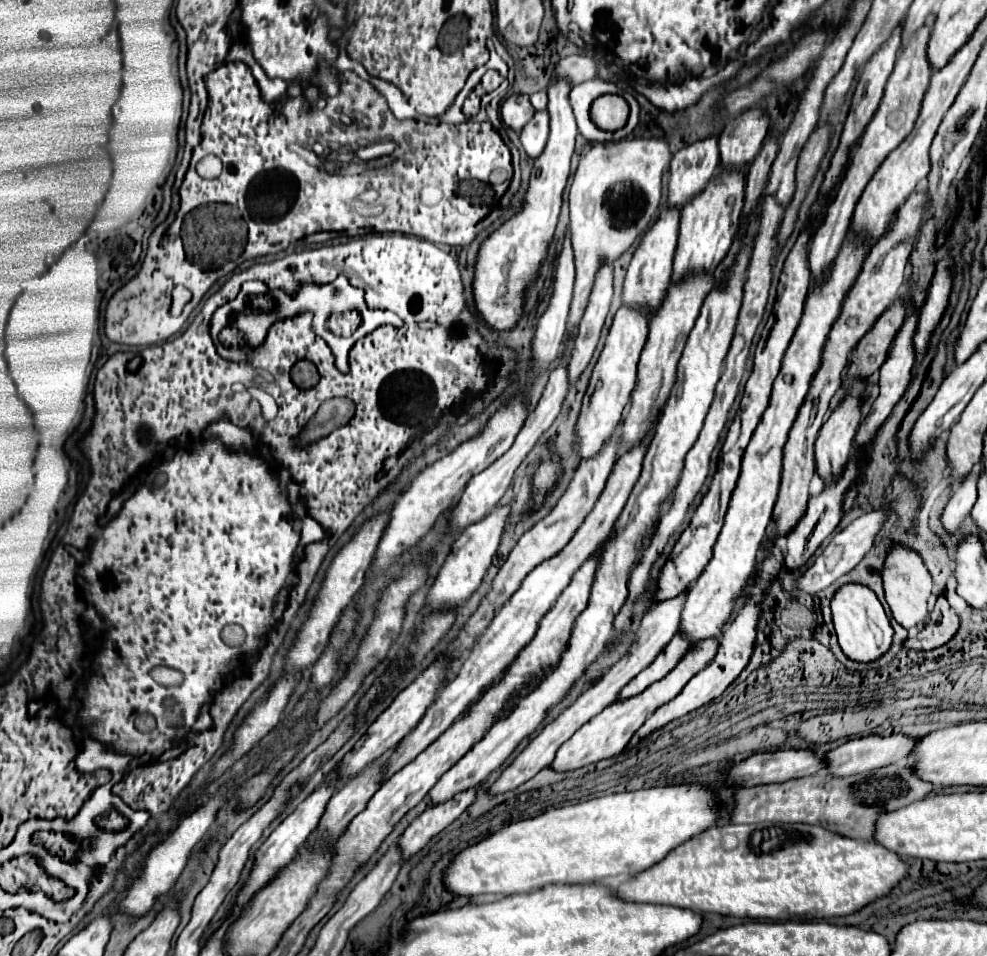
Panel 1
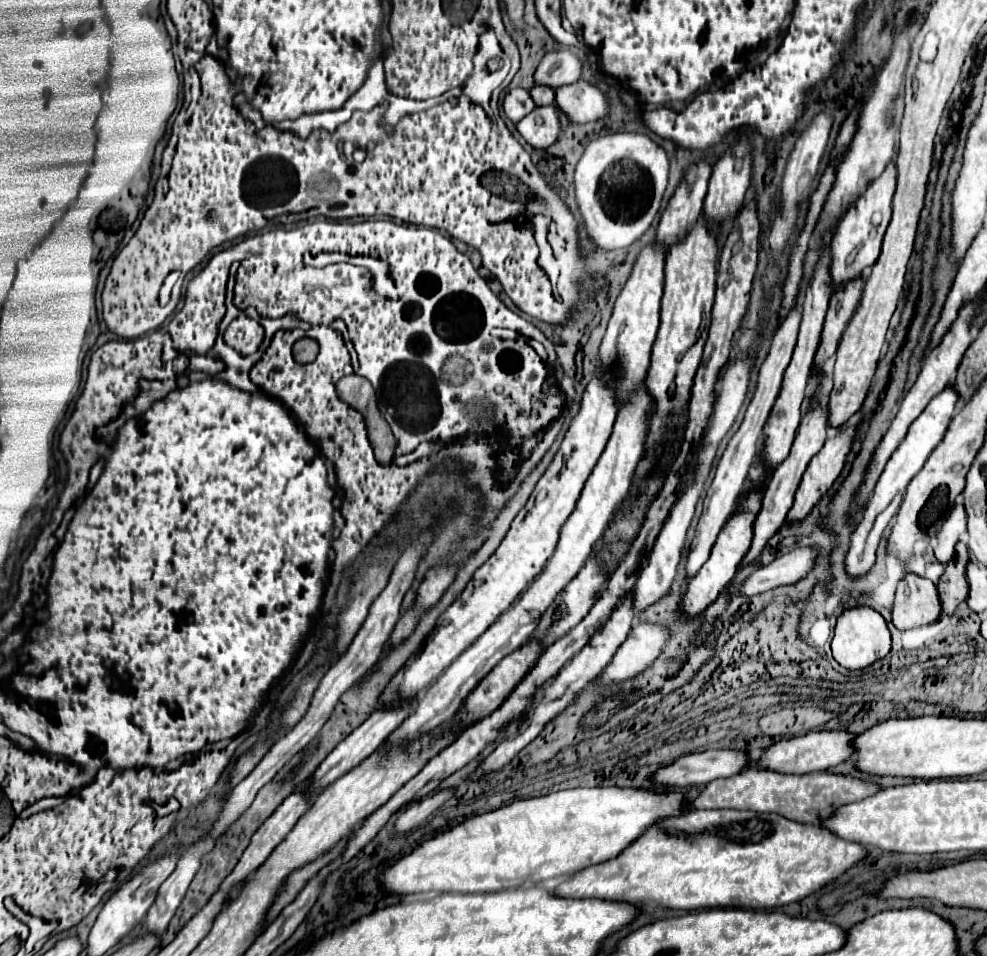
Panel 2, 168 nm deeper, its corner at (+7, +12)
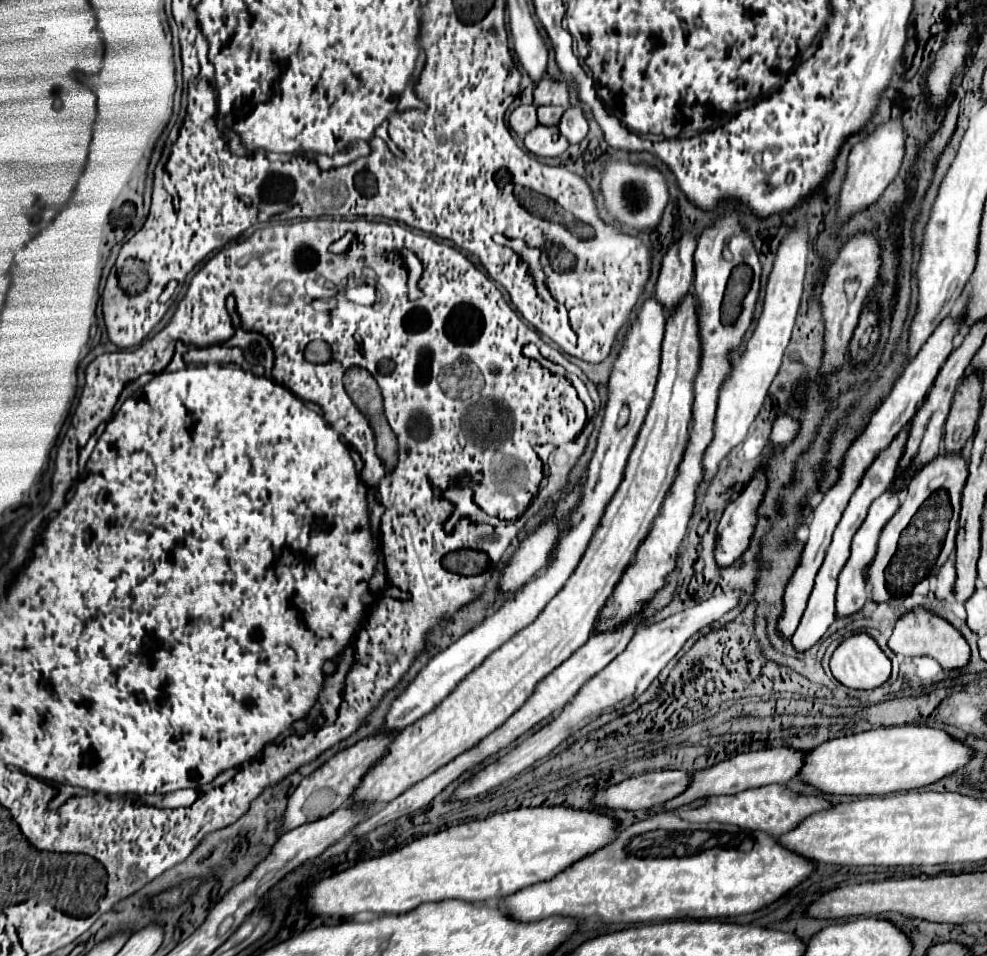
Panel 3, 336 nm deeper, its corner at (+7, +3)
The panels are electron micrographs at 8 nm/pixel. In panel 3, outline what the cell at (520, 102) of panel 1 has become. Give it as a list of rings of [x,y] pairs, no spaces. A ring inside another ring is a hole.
[[[517,106],[511,116],[509,116],[509,126],[517,132],[519,138],[525,138],[525,134],[535,128],[537,122],[537,114],[535,114],[535,106]]]

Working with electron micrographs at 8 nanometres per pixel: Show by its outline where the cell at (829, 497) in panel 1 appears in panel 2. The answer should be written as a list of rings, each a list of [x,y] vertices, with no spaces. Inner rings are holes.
[[[849,425],[825,441],[823,449],[819,451],[819,455],[815,455],[815,459],[809,463],[803,475],[803,481],[799,485],[799,491],[795,493],[795,503],[787,515],[787,521],[805,519],[809,511],[817,505],[817,501],[833,485],[833,481],[839,477],[845,465],[845,457],[851,449],[855,429],[857,429],[855,425]]]

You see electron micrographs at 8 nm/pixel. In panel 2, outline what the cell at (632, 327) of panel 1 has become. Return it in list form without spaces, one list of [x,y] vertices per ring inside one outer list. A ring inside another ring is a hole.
[[[595,377],[583,393],[581,411],[573,419],[569,431],[565,433],[561,449],[557,451],[551,467],[539,479],[527,505],[513,519],[511,529],[505,535],[503,543],[487,559],[487,563],[475,571],[473,579],[467,583],[459,599],[439,617],[421,653],[415,653],[413,659],[407,661],[403,669],[399,669],[399,673],[391,679],[391,683],[387,685],[385,693],[379,699],[381,705],[383,699],[391,695],[393,689],[401,689],[403,695],[417,695],[421,689],[429,687],[443,673],[443,669],[451,665],[451,659],[455,659],[455,655],[459,655],[459,651],[463,651],[467,643],[473,643],[483,631],[487,631],[487,627],[495,623],[495,619],[507,607],[511,607],[511,603],[515,603],[515,599],[525,591],[525,587],[543,571],[543,567],[547,565],[549,557],[557,547],[561,527],[573,513],[579,495],[583,491],[583,485],[607,445],[607,439],[615,423],[615,415],[617,415],[615,389],[605,387],[601,379]]]

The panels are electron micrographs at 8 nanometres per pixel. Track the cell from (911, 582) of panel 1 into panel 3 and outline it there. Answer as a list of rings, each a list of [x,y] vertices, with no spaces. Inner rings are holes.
[[[917,606],[915,610],[911,610],[907,616],[901,616],[895,624],[895,630],[889,638],[889,648],[895,654],[903,654],[903,656],[933,656],[941,668],[953,670],[953,668],[961,668],[969,662],[969,644],[963,638],[963,634],[945,618],[941,618],[939,614],[931,612],[927,606]]]

